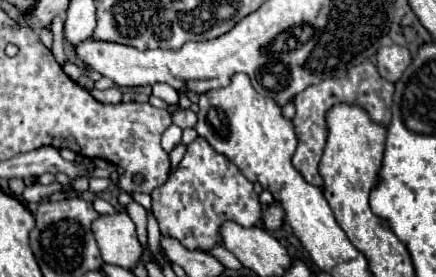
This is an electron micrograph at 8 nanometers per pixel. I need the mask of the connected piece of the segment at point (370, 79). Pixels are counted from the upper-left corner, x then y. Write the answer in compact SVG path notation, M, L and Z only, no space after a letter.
M364 62L358 64L356 68L352 68L346 76L342 78L328 78L322 80L320 84L308 86L304 92L300 92L294 98L296 104L296 116L294 116L294 130L296 130L296 138L298 138L298 148L292 156L292 166L304 176L304 180L308 184L314 184L318 188L324 188L324 180L318 172L318 164L322 158L322 150L328 138L328 124L326 124L326 112L336 106L336 104L352 104L352 106L360 106L368 112L370 120L382 126L390 124L390 106L392 106L392 94L394 94L394 84L384 80L376 66L372 62Z

